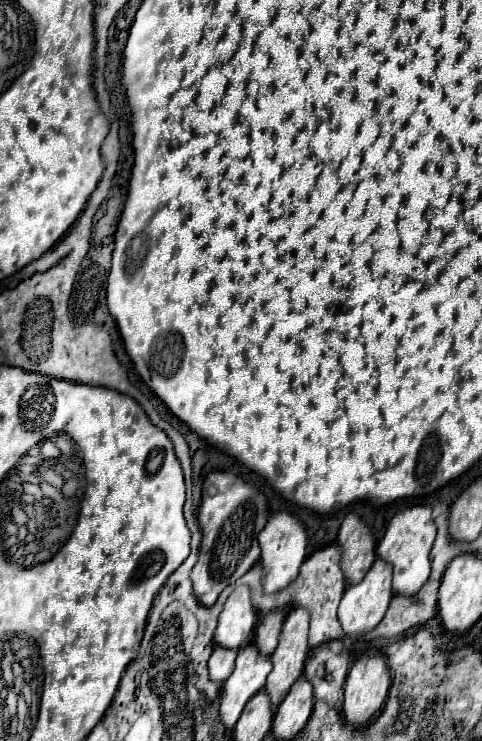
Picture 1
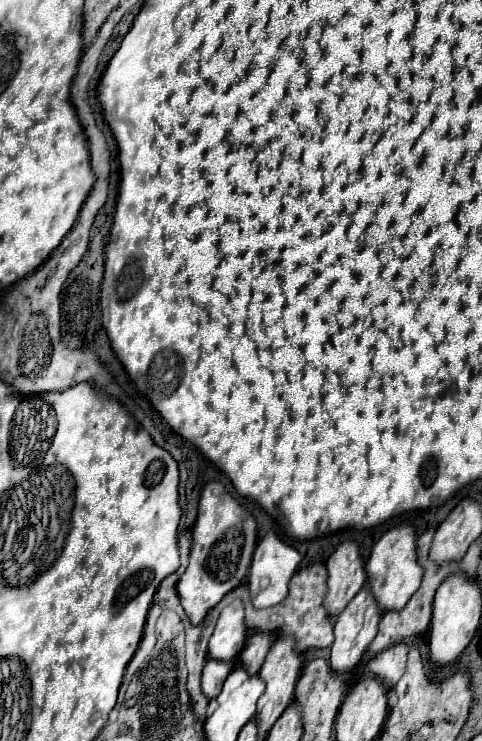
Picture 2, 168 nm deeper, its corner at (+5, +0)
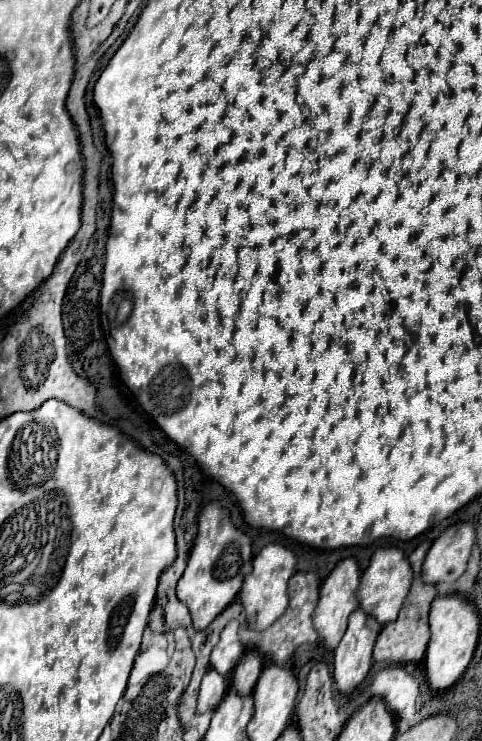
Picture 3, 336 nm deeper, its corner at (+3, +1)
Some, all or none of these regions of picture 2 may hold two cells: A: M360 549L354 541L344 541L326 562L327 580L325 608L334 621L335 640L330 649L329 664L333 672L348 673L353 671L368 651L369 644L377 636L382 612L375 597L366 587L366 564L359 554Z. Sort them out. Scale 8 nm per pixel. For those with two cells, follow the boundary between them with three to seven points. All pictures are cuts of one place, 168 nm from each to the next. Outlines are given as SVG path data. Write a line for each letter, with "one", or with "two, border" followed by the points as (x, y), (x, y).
A: two, border (365, 586), (352, 597), (335, 617), (335, 620)

